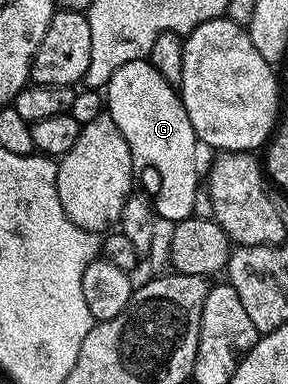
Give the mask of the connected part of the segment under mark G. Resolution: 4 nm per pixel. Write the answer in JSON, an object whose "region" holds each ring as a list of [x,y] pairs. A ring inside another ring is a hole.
{"region":[[[149,58],[128,61],[126,65],[121,65],[120,68],[116,69],[116,71],[112,73],[111,79],[107,81],[104,88],[104,107],[112,117],[112,121],[116,121],[116,129],[120,129],[120,133],[124,133],[124,141],[128,141],[128,153],[132,153],[132,161],[134,162],[135,168],[149,169],[158,180],[158,192],[156,192],[152,197],[155,216],[159,219],[167,219],[175,224],[191,218],[191,216],[194,215],[196,193],[200,189],[200,175],[198,179],[198,150],[200,150],[200,144],[198,142],[198,134],[196,134],[192,129],[192,121],[188,121],[188,113],[182,104],[182,97],[179,88],[175,86],[175,84],[164,81],[164,77],[160,77],[158,70],[150,64]]]}

